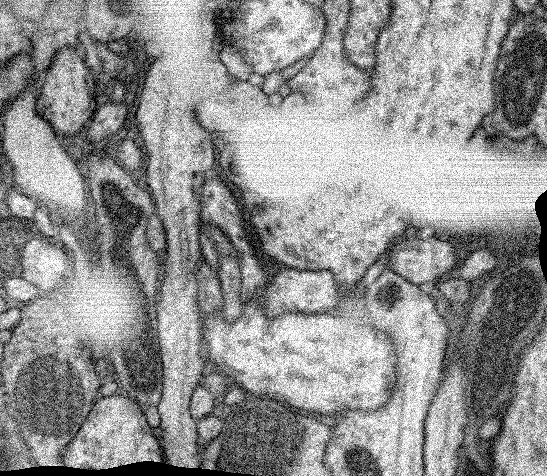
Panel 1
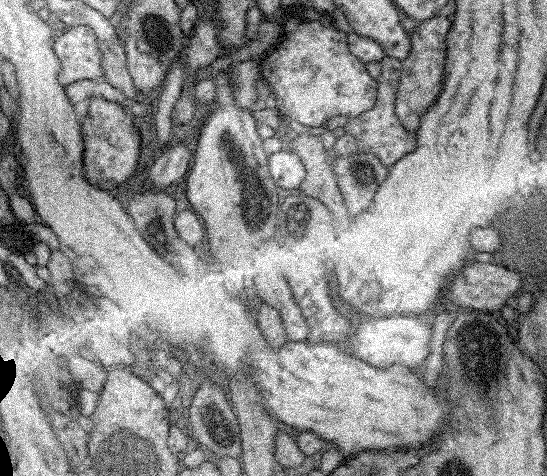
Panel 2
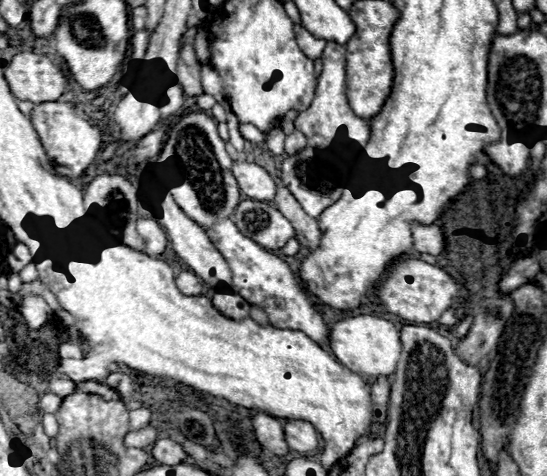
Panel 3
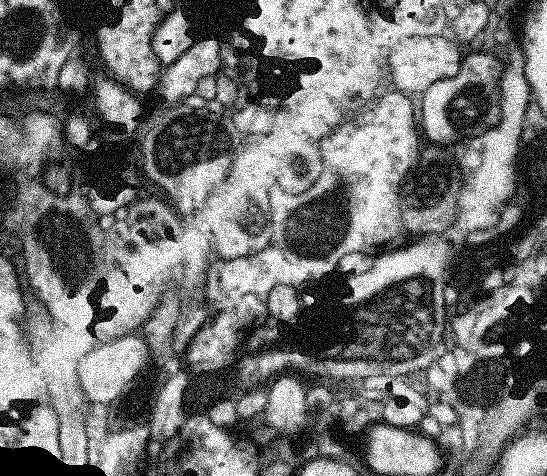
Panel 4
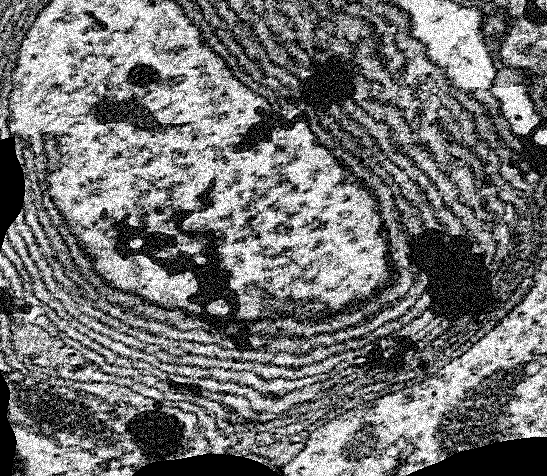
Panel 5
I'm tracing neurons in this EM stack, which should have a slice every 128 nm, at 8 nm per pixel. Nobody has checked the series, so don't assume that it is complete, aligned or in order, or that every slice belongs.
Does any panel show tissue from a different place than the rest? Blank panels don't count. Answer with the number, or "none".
5

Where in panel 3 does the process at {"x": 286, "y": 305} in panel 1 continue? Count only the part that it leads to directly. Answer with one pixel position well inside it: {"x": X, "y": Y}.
{"x": 370, "y": 347}

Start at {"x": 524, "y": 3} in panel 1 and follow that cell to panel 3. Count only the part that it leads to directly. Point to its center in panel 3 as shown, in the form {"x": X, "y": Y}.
{"x": 507, "y": 12}

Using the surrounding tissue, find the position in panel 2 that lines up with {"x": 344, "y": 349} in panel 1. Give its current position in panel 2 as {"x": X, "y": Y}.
{"x": 432, "y": 391}

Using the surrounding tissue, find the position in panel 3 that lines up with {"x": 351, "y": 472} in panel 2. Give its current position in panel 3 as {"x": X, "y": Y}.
{"x": 336, "y": 467}

